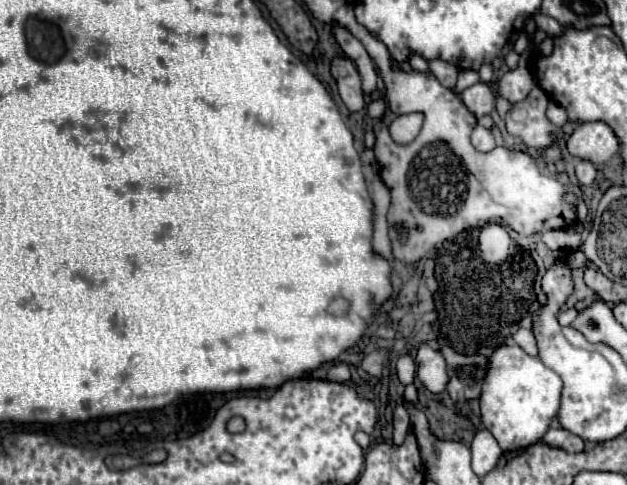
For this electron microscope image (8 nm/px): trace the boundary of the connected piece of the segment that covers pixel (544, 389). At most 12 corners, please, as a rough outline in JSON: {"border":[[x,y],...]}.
{"border":[[519,345],[491,355],[481,421],[503,451],[541,441],[561,377]]}

